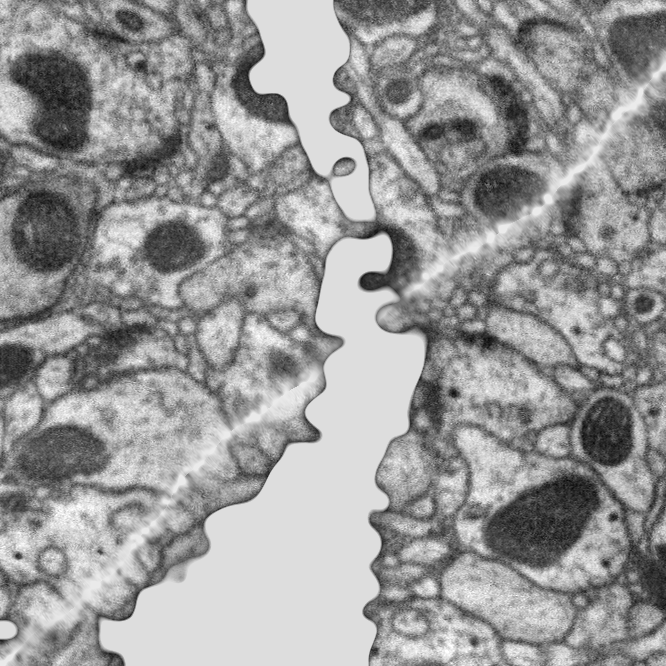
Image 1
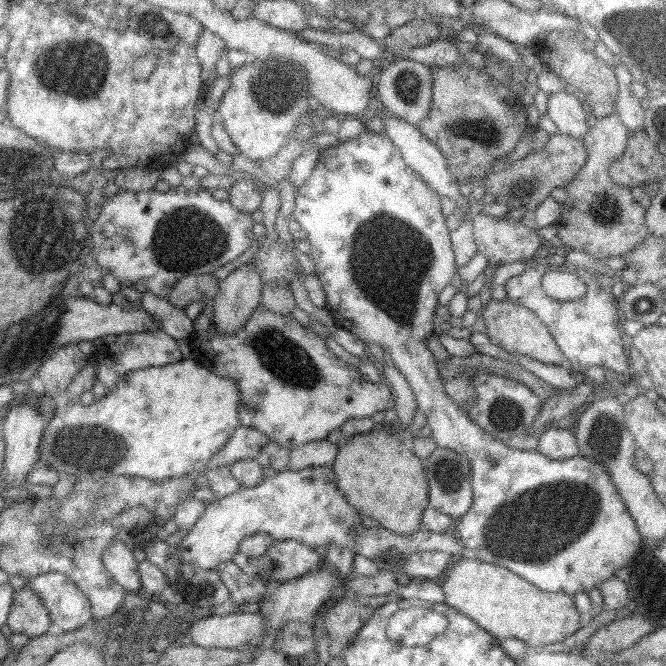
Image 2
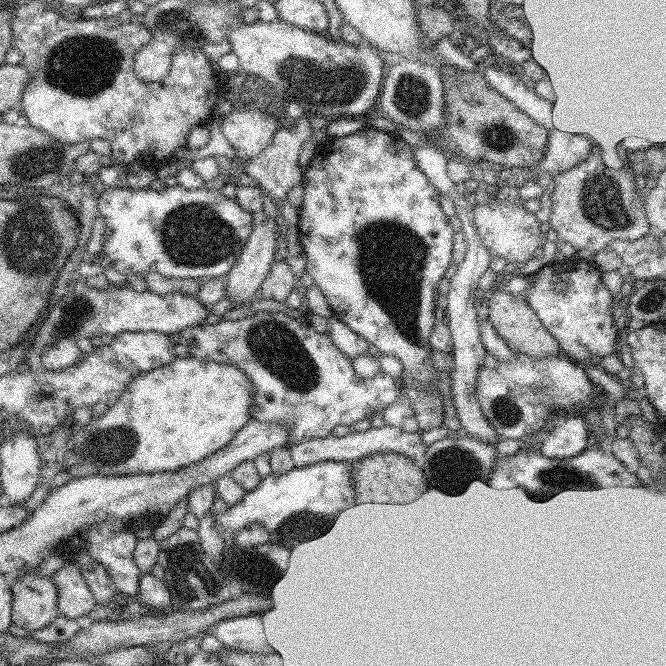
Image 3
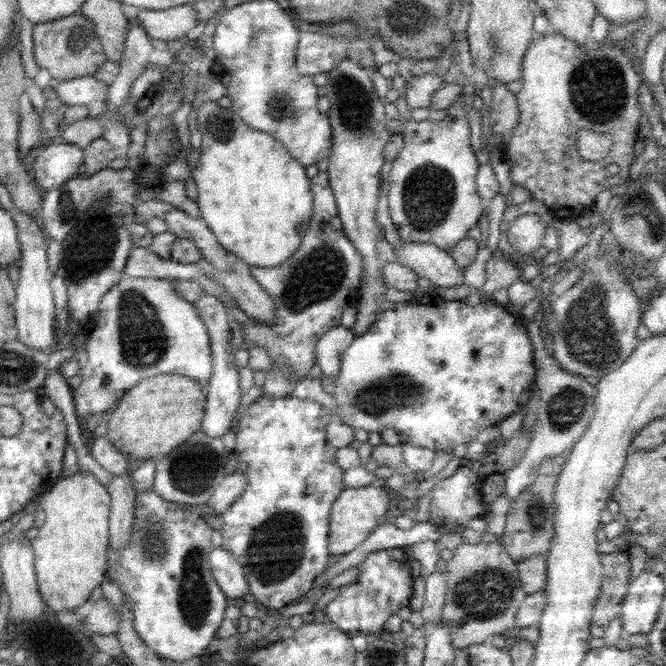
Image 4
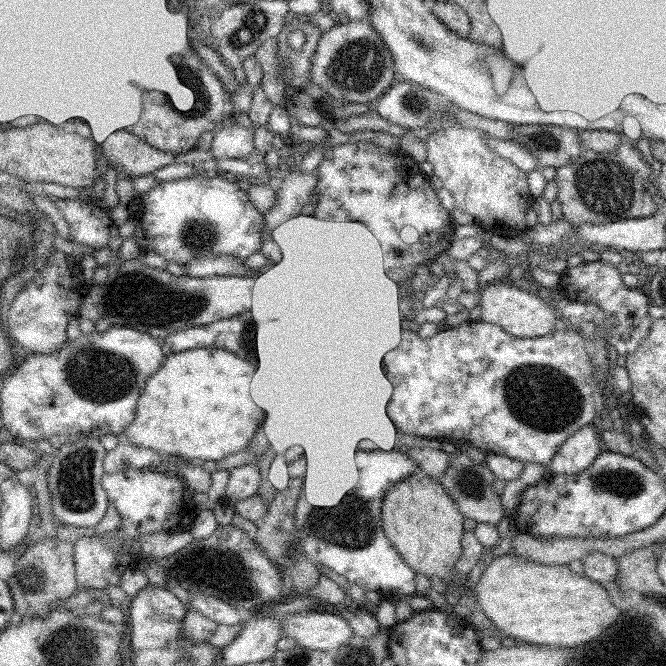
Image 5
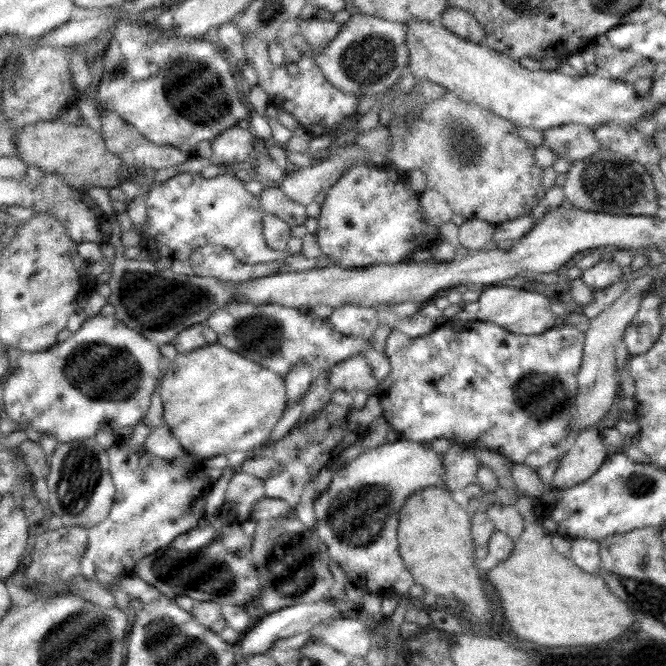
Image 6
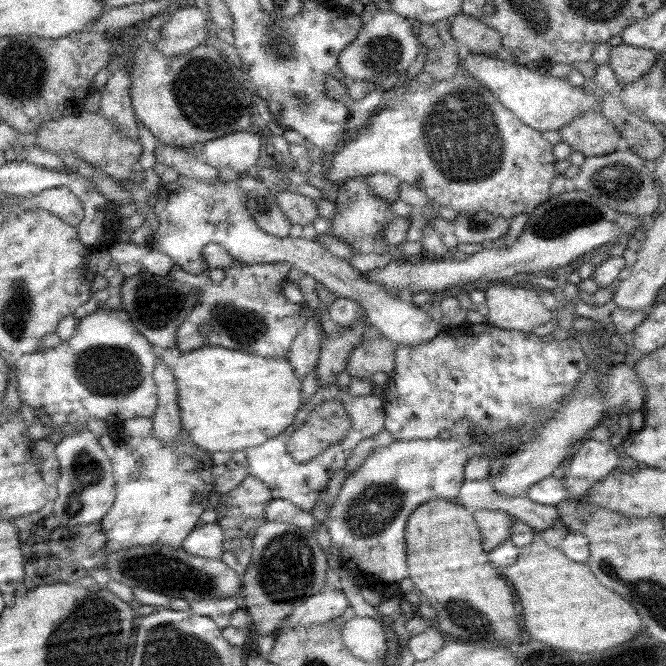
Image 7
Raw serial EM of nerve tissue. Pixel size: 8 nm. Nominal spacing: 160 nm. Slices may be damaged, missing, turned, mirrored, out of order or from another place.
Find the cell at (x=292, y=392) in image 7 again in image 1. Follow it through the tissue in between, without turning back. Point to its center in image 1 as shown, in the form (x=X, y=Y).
(x=153, y=429)

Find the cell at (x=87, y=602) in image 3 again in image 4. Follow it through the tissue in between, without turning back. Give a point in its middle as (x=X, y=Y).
(x=90, y=91)

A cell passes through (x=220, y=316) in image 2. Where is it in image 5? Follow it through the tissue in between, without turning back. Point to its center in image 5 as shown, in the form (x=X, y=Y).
(x=293, y=194)

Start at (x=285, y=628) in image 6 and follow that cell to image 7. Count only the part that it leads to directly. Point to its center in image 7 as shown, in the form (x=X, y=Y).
(x=326, y=605)

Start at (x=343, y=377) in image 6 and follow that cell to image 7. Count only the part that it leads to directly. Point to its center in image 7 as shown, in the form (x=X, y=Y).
(x=370, y=356)

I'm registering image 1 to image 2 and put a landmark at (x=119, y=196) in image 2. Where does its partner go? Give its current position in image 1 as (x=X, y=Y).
(x=115, y=200)

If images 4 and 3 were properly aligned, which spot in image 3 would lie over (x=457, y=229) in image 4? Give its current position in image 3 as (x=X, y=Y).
(x=233, y=206)

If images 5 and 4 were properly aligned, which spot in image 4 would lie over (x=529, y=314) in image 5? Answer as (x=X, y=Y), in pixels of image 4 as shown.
(x=359, y=528)

